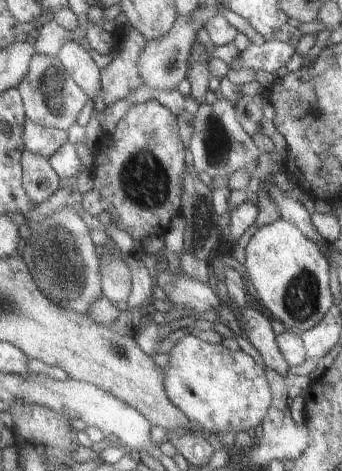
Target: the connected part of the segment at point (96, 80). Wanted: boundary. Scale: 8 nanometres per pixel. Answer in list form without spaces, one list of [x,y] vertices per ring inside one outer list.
[[[66,42],[58,54],[59,59],[64,63],[66,70],[74,80],[88,93],[93,100],[102,94],[104,89],[103,69],[92,57],[87,44]]]

